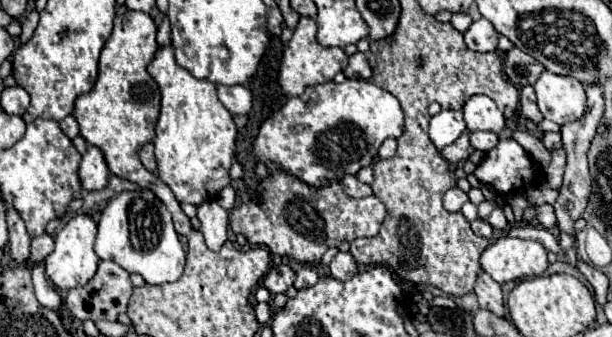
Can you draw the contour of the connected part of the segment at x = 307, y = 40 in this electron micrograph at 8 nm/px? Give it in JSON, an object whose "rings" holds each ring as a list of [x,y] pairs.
{"rings":[[[300,17],[298,27],[294,29],[292,39],[284,45],[284,57],[280,65],[280,87],[286,95],[302,95],[308,85],[318,85],[332,81],[348,65],[348,55],[340,47],[322,47],[316,41],[316,21],[310,17]]]}

